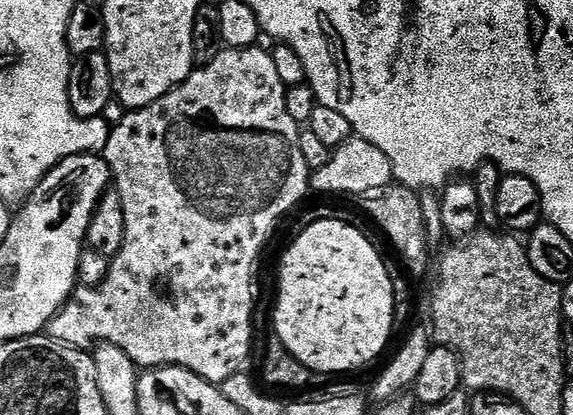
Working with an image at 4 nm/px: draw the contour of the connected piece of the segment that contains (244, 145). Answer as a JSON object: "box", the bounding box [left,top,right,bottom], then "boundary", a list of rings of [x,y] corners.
{"box":[46,48,310,386],"boundary":[[[224,48],[209,64],[197,67],[179,86],[171,88],[150,106],[124,114],[128,116],[122,117],[120,125],[109,131],[102,155],[112,171],[114,191],[122,198],[126,242],[122,242],[122,250],[111,257],[104,281],[97,288],[77,287],[64,308],[48,323],[46,332],[54,342],[81,350],[95,349],[98,344],[113,344],[118,350],[126,350],[137,369],[185,368],[217,386],[245,367],[252,348],[252,271],[256,268],[256,259],[264,243],[271,238],[276,223],[291,208],[298,207],[300,199],[310,192],[310,169],[300,149],[302,128],[286,110],[286,89],[282,78],[278,78],[271,51],[263,52],[262,48]]]}

